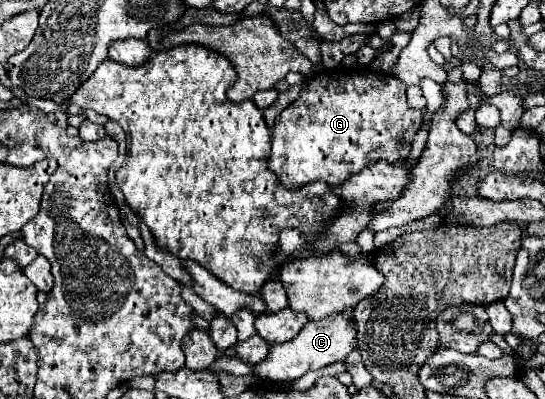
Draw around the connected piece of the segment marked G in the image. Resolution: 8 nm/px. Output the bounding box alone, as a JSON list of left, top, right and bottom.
[268,67,422,189]

